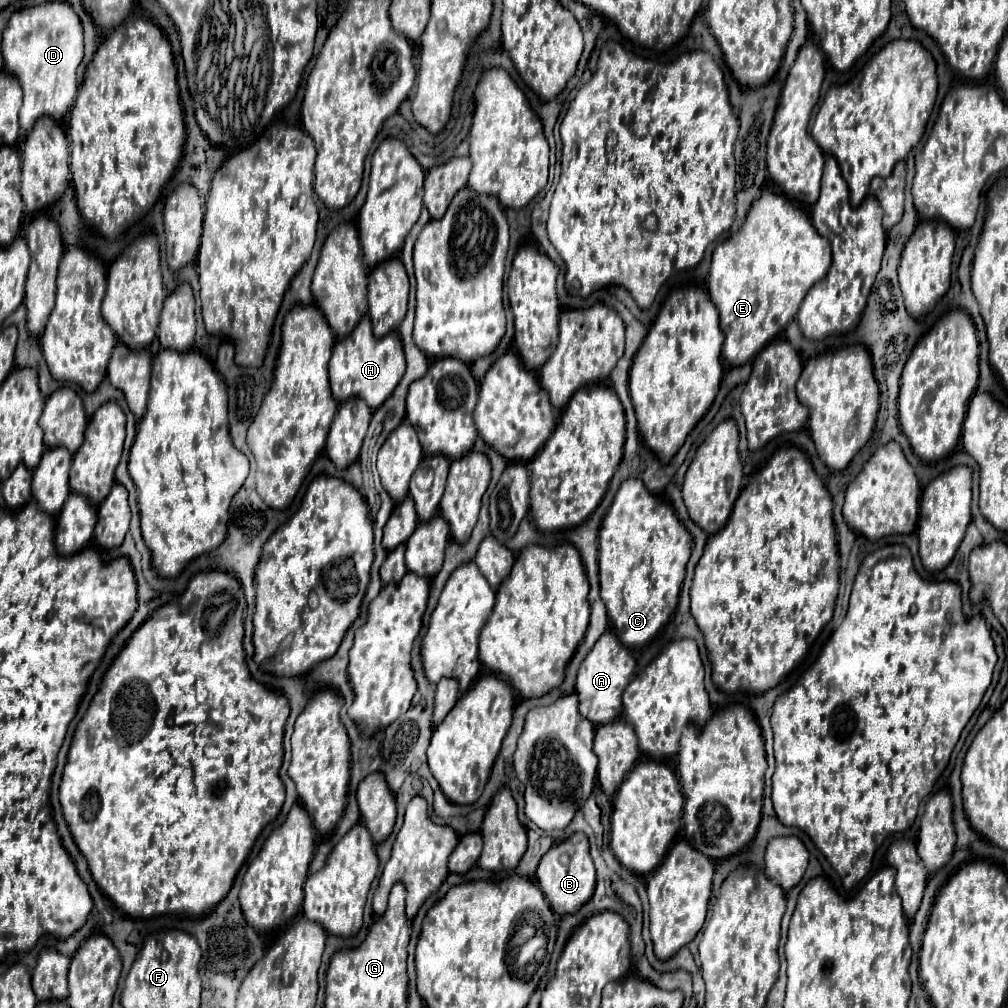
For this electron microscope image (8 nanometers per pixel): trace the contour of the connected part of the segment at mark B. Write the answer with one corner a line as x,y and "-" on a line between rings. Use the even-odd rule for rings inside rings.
574,833
570,839
554,845
540,859
540,865
538,865
538,871
536,871
536,881
538,881
538,887
540,887
542,895
550,903
552,911
556,911
558,915
576,913
584,903
588,903
588,899
594,893
594,885
596,885
596,869
594,869
592,857
588,853
586,835
-
562,859
566,859
566,861
562,861

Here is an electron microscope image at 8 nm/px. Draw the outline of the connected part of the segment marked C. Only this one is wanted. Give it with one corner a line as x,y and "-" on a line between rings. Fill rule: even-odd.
628,479
618,489
598,539
600,597
608,609
612,631
628,647
648,645
678,605
692,537
670,505
656,501
640,479

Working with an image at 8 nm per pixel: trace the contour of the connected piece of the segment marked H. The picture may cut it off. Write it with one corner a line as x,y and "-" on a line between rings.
364,317
356,331
348,335
348,339
336,341
332,359
330,359
330,391
336,401
344,401
350,397
360,397
368,403
372,411
376,411
396,389
404,375
404,349
398,333
388,333
384,339
376,339
372,335
370,319

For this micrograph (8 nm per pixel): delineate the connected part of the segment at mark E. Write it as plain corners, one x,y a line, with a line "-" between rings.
764,191
744,221
742,229
728,241
720,243
712,255
708,273
708,293
716,309
720,311
720,329
724,333
722,359
730,365
744,365
752,361
782,329
794,319
802,299
810,287
822,281
832,265
832,249
828,239
822,239
812,227
808,215
792,205
784,195

